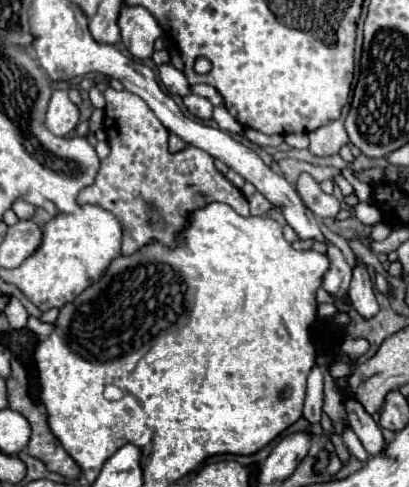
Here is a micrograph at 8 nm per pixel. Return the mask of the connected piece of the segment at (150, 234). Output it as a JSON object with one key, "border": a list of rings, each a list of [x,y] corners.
{"border":[[[106,89],[104,91],[106,99],[106,109],[104,109],[104,131],[108,137],[110,145],[110,155],[102,159],[100,171],[94,179],[94,183],[78,193],[78,203],[94,203],[110,213],[116,215],[116,219],[122,225],[122,255],[132,255],[136,253],[142,245],[150,243],[152,239],[158,239],[164,245],[174,245],[176,243],[176,233],[184,227],[186,223],[186,213],[194,211],[200,207],[204,201],[222,201],[228,203],[236,213],[248,217],[248,201],[242,195],[238,187],[234,187],[216,167],[214,167],[214,157],[210,157],[206,151],[188,145],[186,149],[178,153],[168,151],[168,129],[158,121],[158,117],[152,113],[152,109],[142,101],[138,95],[130,91],[116,91],[116,89]]]}

